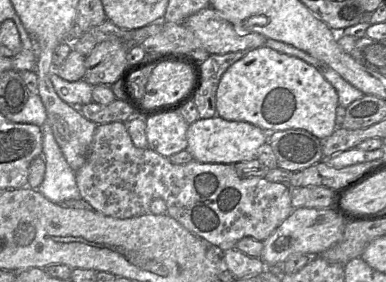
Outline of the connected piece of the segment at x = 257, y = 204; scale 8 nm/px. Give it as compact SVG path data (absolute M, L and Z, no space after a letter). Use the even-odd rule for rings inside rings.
M111 122L97 125L93 135L92 142L89 147L86 161L84 165L75 172L75 176L76 184L80 192L81 198L88 202L95 211L103 214L104 216L126 219L149 214L151 201L155 198L162 198L166 203L167 214L170 217L174 218L194 235L208 241L219 252L224 252L226 250L235 248L236 243L244 237L251 237L261 242L265 241L294 210L291 204L290 187L287 184L270 182L265 178L260 177L240 178L237 175L234 165L201 163L194 160L191 161L190 163L182 165L173 164L169 160L169 158L164 157L149 148L146 149L137 148L133 144L131 137L129 136L129 133L125 126L125 122Z

